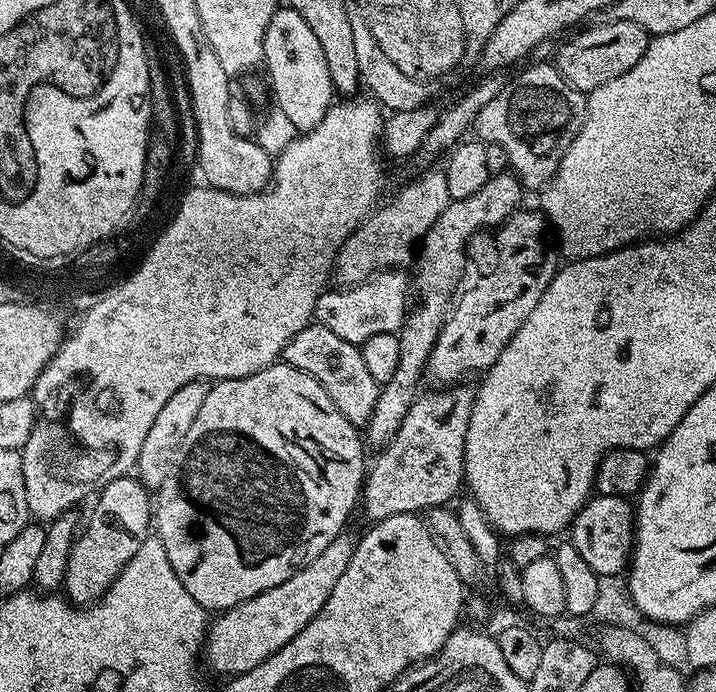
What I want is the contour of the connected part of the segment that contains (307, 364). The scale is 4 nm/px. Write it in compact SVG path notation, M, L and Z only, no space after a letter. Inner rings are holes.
M308 324L284 348L283 363L294 366L306 374L310 374L330 394L330 398L338 406L338 410L346 419L357 426L367 425L368 419L374 414L374 406L378 402L378 394L382 387L374 382L374 377L362 362L359 347L351 344L337 334L328 330L323 324Z

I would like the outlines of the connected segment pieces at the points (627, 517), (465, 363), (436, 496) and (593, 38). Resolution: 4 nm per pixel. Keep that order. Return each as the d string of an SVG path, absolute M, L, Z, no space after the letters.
M593 495L570 525L570 541L582 556L583 562L600 578L616 576L629 567L632 546L636 543L634 508L625 497Z
M517 210L499 225L495 230L485 230L479 232L474 236L472 241L468 244L468 260L464 263L464 273L460 279L460 286L458 289L458 295L455 297L454 303L449 311L448 317L444 319L444 325L442 330L438 334L438 342L434 346L434 350L430 354L428 359L428 371L429 377L433 376L437 380L437 385L448 386L453 382L463 381L464 376L468 376L471 372L477 372L477 374L483 374L488 369L494 366L494 362L502 354L502 350L510 342L510 338L514 338L514 334L518 334L518 330L522 326L522 322L526 322L526 318L533 312L534 306L538 306L538 302L542 302L542 294L546 294L546 290L550 286L550 282L556 277L556 269L558 267L558 261L556 261L557 253L544 245L544 228L546 232L546 220L539 211L533 210L533 212L524 212L525 210Z
M460 382L457 383L455 386L449 387L447 390L436 390L440 392L428 392L425 394L420 394L417 395L417 398L415 402L410 406L410 410L406 414L406 418L402 418L402 426L398 426L398 434L394 434L394 438L390 443L388 443L385 448L381 449L377 454L376 461L373 462L371 461L370 467L367 469L364 482L362 485L362 512L364 508L364 516L366 519L368 519L368 522L375 522L378 520L385 520L386 518L390 518L394 514L402 514L403 512L415 512L417 514L424 514L427 513L429 508L442 508L448 505L451 505L451 500L454 499L455 501L457 499L456 496L456 491L459 490L459 488L462 488L462 485L464 484L464 451L466 450L466 430L470 430L470 414L472 413L472 407L474 406L474 402L476 401L476 393L473 391L473 389L470 387L469 389L467 388L467 383Z
M601 22L598 26L587 28L564 43L554 57L556 68L568 84L585 94L631 70L638 63L638 58L646 54L650 39L648 32L642 30L642 26L634 26L634 22Z

